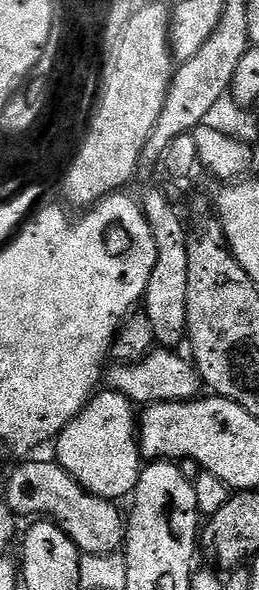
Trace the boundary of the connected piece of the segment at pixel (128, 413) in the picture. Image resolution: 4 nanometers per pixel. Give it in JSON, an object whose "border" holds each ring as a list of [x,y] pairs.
{"border":[[[100,390],[69,422],[54,441],[55,463],[65,468],[86,489],[103,500],[120,502],[136,491],[142,457],[138,439],[138,412],[120,392]]]}

